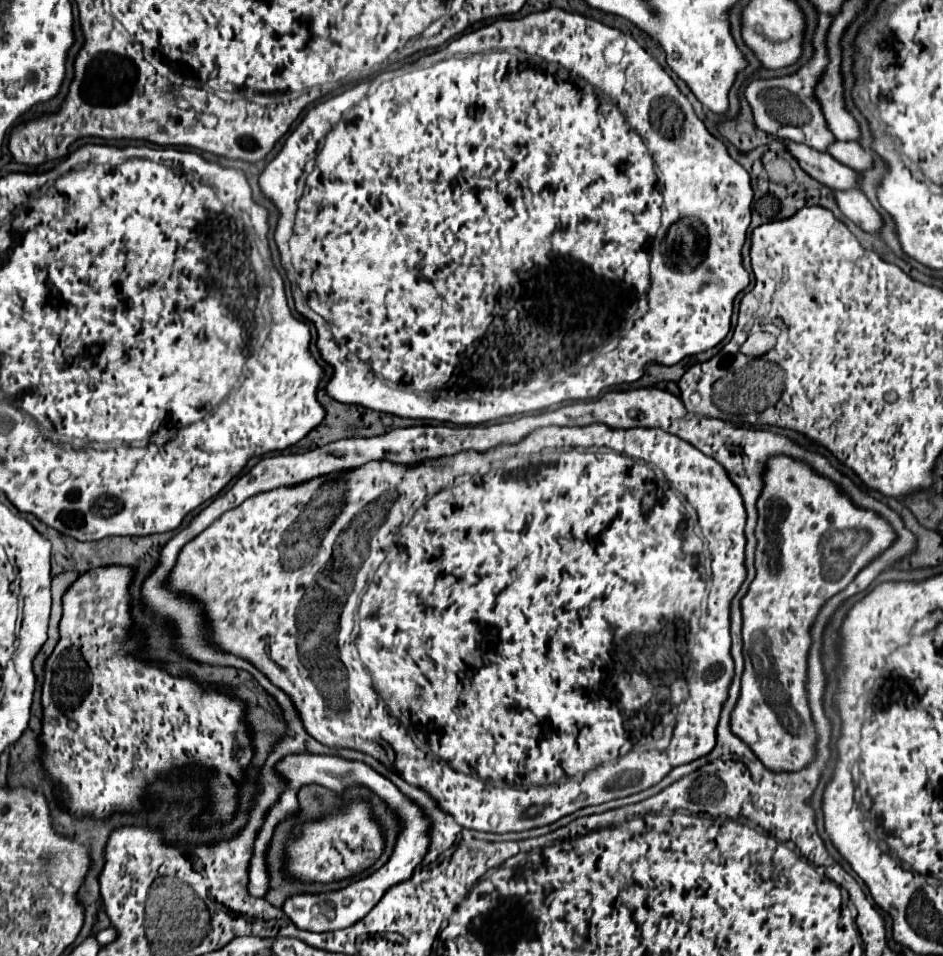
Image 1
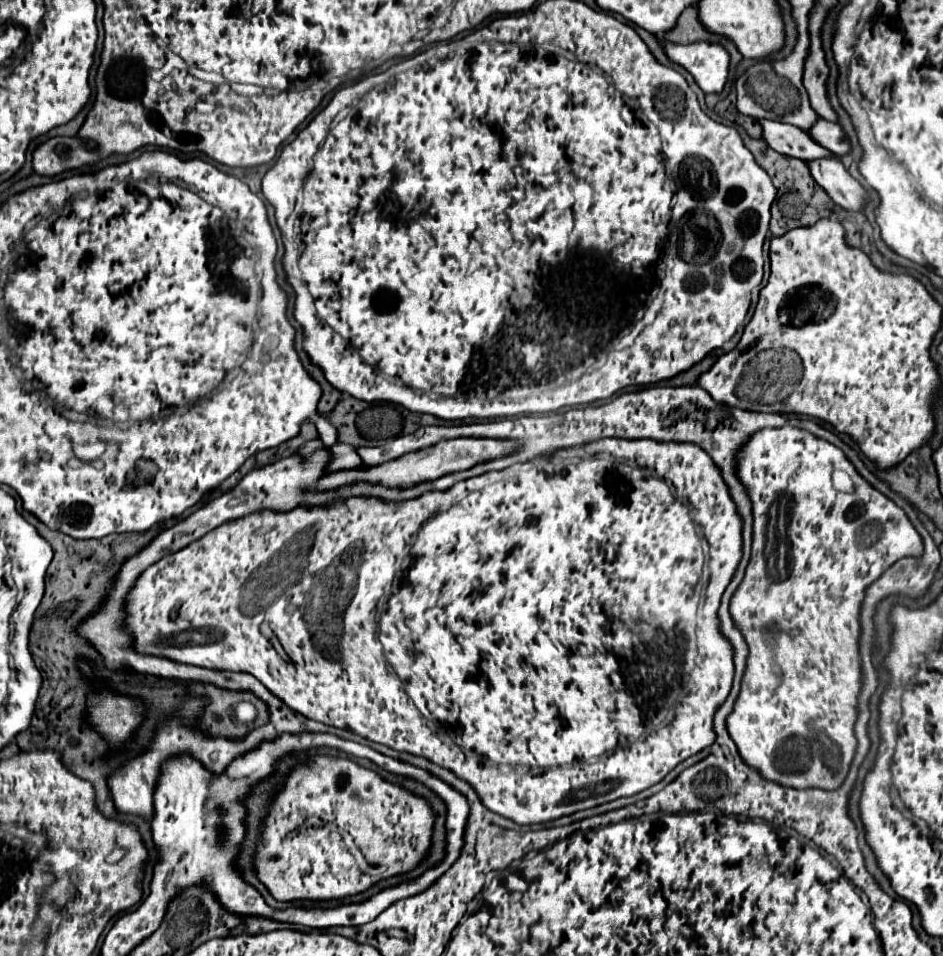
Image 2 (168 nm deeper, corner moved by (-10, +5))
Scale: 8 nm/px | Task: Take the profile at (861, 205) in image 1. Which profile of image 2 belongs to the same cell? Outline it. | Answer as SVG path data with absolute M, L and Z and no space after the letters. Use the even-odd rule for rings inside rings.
M821 157L817 161L809 161L811 177L829 193L829 197L843 209L859 211L863 209L863 201L867 199L865 189L847 173L839 157Z

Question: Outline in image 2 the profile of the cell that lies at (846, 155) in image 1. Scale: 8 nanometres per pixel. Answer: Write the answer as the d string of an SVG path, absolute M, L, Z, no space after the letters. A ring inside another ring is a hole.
M825 119L815 121L815 125L809 129L809 135L813 137L813 141L817 141L821 147L829 149L837 157L849 151L849 143L843 135L843 129L833 121L825 121Z

